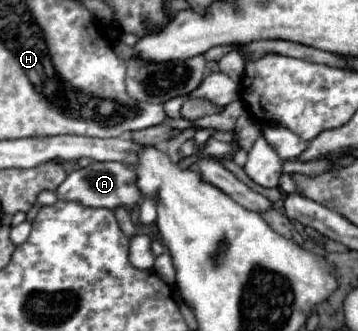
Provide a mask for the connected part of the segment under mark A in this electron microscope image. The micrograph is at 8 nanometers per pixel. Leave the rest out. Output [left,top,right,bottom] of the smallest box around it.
[56,163,144,211]

